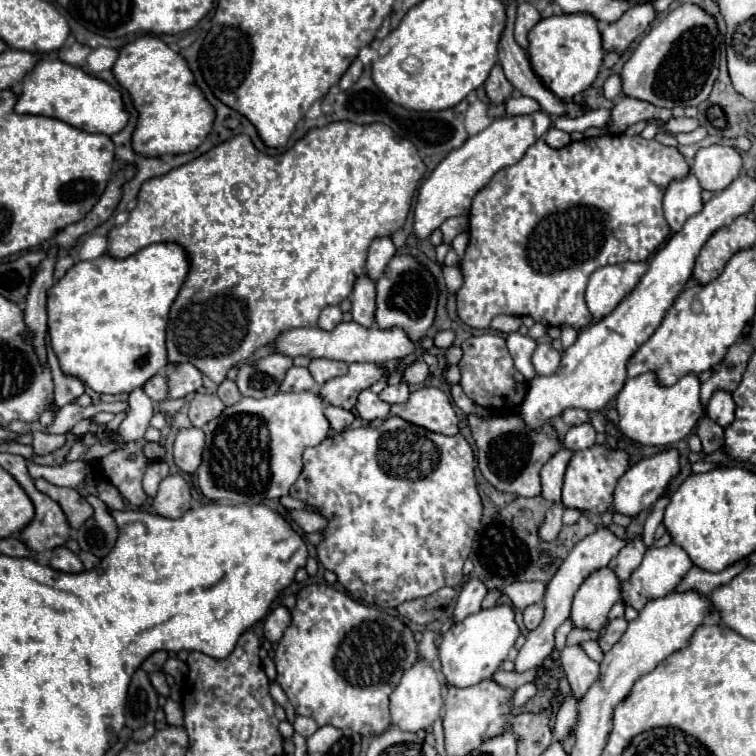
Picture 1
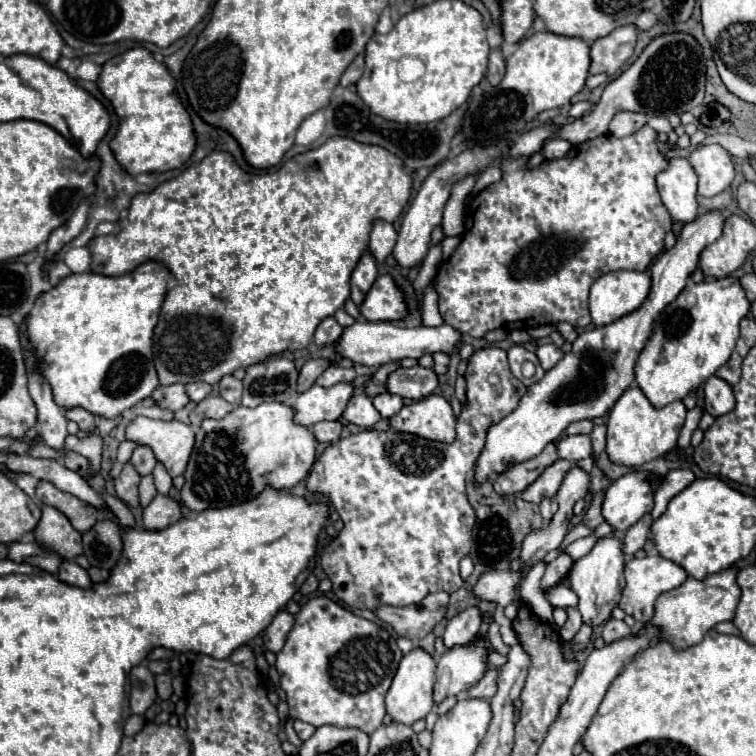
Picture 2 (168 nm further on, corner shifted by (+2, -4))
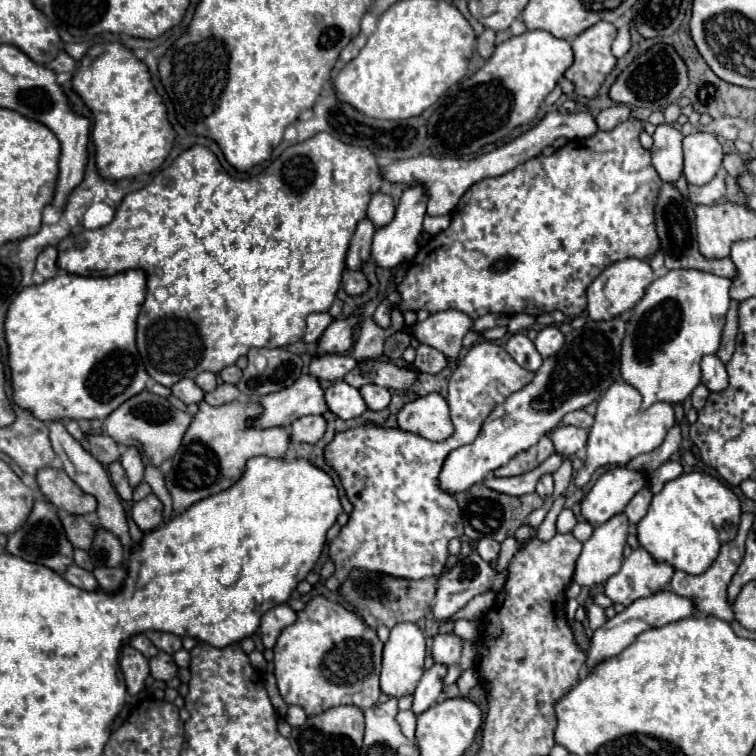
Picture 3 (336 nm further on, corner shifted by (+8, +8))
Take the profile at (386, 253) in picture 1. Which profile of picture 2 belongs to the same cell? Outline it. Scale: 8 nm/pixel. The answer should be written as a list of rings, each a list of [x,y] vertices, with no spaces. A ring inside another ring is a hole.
[[[374,220],[372,222],[372,234],[370,234],[370,252],[378,262],[382,262],[386,256],[390,256],[394,244],[396,244],[396,230],[390,222]]]

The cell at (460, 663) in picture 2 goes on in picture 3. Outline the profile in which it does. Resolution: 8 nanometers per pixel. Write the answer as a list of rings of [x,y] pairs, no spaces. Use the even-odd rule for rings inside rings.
[[[434,664],[432,668],[428,668],[424,672],[422,680],[418,682],[418,686],[414,690],[414,704],[412,704],[412,712],[414,714],[420,714],[420,712],[428,710],[436,702],[438,692],[444,686],[446,672],[448,672],[446,664]]]

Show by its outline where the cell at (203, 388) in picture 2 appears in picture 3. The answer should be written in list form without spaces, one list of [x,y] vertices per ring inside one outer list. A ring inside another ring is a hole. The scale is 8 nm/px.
[[[202,372],[202,374],[198,374],[194,382],[196,382],[204,392],[212,392],[212,390],[218,386],[216,374],[212,374],[212,372]]]

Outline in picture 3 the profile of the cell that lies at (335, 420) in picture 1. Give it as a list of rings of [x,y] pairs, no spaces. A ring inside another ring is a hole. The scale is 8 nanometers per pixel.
[[[302,416],[300,420],[296,420],[290,426],[290,436],[292,442],[318,442],[324,432],[326,432],[328,422],[324,420],[324,416]]]

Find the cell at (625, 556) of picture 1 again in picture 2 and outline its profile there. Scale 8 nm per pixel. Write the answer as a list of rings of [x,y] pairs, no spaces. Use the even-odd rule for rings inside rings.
[[[646,514],[646,516],[640,518],[634,526],[628,528],[628,532],[626,532],[626,536],[624,536],[624,554],[632,556],[636,550],[640,550],[640,548],[646,544],[650,526],[652,526],[652,516]]]

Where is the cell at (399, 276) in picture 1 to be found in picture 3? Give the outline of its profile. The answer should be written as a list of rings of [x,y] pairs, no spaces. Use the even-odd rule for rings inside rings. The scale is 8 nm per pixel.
[[[346,270],[342,282],[344,282],[344,290],[346,290],[350,296],[360,296],[360,294],[364,294],[364,292],[370,288],[368,278],[366,278],[364,272],[360,272],[360,270],[356,270],[356,272]]]

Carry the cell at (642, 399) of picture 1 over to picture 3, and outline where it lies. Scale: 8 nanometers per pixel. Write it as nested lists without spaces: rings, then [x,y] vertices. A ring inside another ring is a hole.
[[[618,380],[614,382],[604,396],[598,400],[598,410],[594,416],[594,426],[588,434],[588,446],[586,446],[586,464],[576,476],[576,486],[582,488],[590,480],[590,466],[624,466],[628,460],[636,458],[638,454],[650,452],[658,448],[668,432],[668,428],[674,424],[674,406],[668,402],[656,402],[642,414],[642,396],[636,388],[632,388],[628,382]]]

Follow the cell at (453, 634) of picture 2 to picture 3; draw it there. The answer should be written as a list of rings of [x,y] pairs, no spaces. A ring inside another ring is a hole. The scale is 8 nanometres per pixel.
[[[454,632],[438,634],[434,638],[434,644],[432,644],[434,662],[446,664],[446,666],[458,664],[460,662],[460,654],[462,654],[462,646],[464,646],[464,640],[460,636],[456,636]]]

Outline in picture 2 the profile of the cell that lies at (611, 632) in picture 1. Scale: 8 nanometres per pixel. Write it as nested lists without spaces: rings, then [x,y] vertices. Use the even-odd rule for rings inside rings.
[[[610,618],[606,624],[604,624],[604,628],[602,628],[602,638],[604,638],[604,642],[608,644],[610,640],[618,640],[618,636],[628,636],[632,630],[622,622],[622,620],[614,620],[614,618]]]

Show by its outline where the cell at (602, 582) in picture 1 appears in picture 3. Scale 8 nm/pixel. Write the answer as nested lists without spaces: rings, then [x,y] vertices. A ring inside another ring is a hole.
[[[616,514],[608,522],[596,526],[590,540],[584,542],[572,580],[580,586],[592,588],[612,578],[620,570],[626,536],[628,518],[624,514]]]

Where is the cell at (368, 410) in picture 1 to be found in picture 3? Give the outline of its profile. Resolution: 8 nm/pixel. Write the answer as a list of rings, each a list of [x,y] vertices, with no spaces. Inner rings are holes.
[[[338,380],[326,386],[326,404],[330,412],[334,412],[338,418],[344,418],[344,420],[358,418],[366,410],[360,390],[352,388],[344,380]]]

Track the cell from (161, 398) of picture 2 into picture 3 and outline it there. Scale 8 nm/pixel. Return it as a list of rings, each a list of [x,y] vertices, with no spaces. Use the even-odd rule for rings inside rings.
[[[184,378],[184,380],[178,380],[176,384],[172,384],[172,394],[176,396],[176,398],[180,398],[184,404],[196,404],[196,402],[200,402],[202,398],[204,398],[204,392],[194,384],[194,380],[190,380],[190,378]]]

